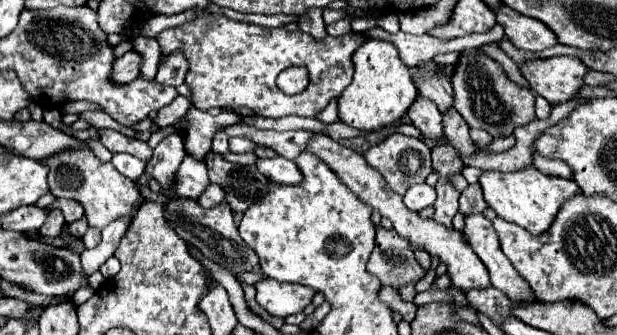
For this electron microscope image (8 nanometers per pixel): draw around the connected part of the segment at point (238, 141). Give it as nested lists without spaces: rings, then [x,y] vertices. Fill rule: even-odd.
[[[230,138],[230,152],[246,154],[246,152],[254,152],[256,148],[260,148],[260,144],[256,144],[254,140],[248,140],[248,138]]]

